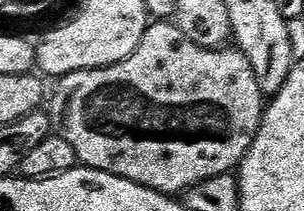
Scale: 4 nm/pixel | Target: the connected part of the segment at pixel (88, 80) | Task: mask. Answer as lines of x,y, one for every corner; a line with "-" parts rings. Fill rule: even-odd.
158,19
147,25
144,31
144,39
140,39
140,47
136,47
136,51
132,51
132,55
128,55
128,59
103,69
85,69
84,71
70,73
66,77
61,78
57,85
58,90
55,93
53,90
52,96
49,98
48,112
53,128
64,139
68,139
68,143
72,143
72,147
78,156
79,166
111,173
120,179
128,179
132,183
143,185
149,189
154,189
158,193
167,195
182,195
194,185
204,183
216,175
234,173
252,147
264,112
264,94
260,83
256,83
256,75
252,71
252,63
248,63
246,56
234,47
223,47
220,49
200,47
196,43
189,41
177,24
171,23
166,19

